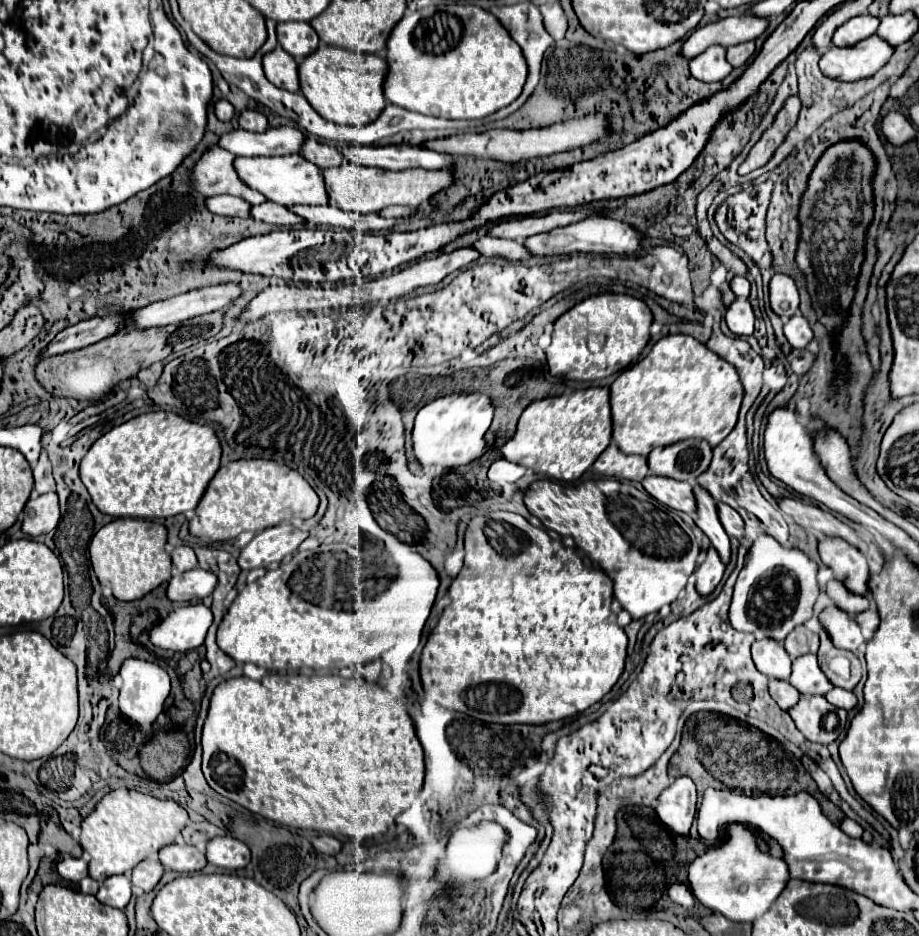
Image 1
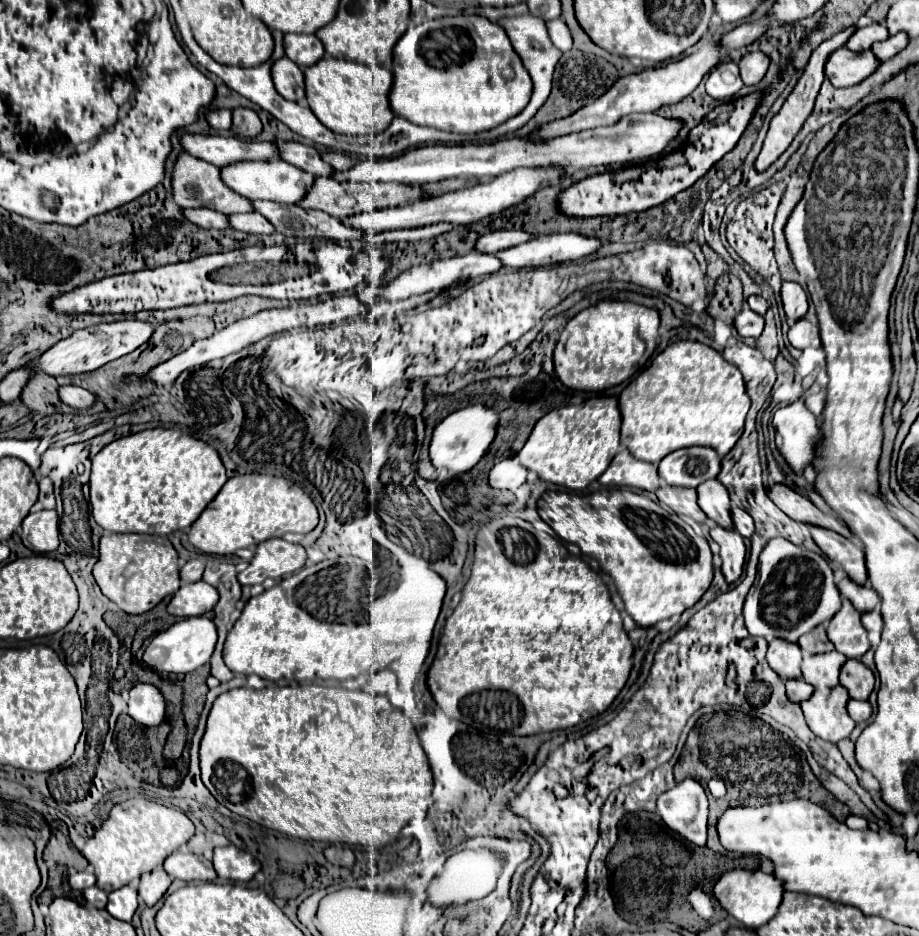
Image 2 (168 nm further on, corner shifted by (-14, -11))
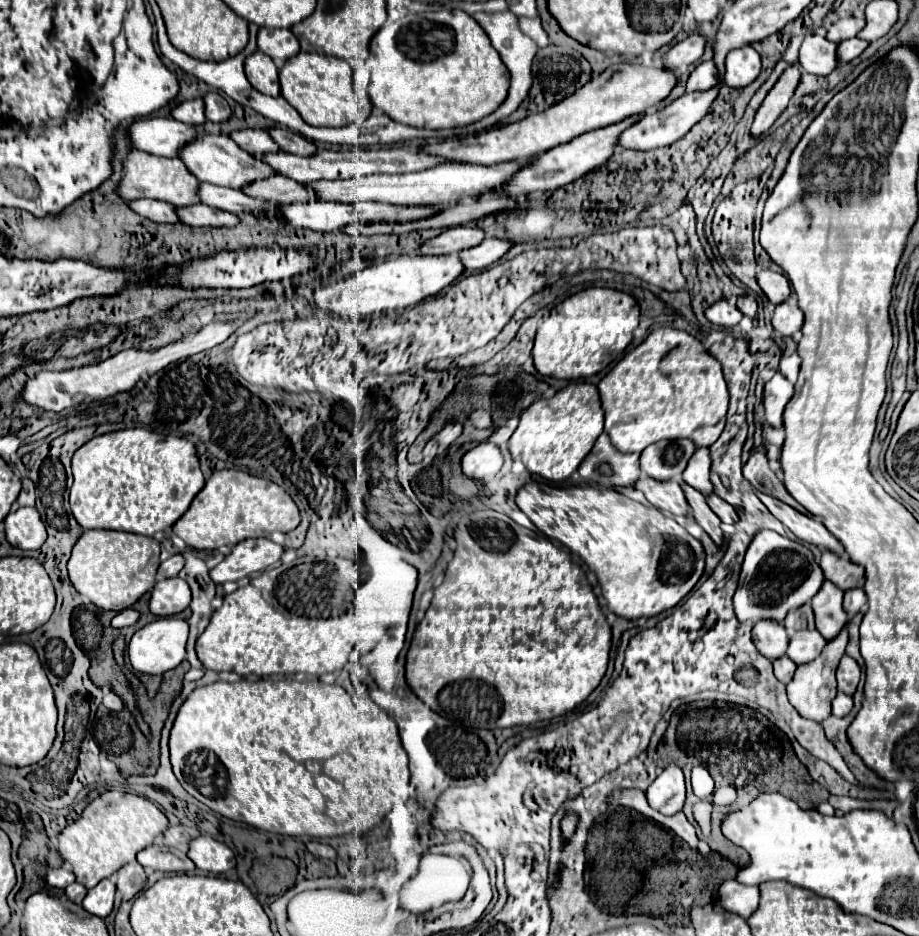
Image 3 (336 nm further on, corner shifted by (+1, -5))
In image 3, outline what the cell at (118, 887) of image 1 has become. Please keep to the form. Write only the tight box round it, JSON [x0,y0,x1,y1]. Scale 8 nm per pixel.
[83,880,115,918]

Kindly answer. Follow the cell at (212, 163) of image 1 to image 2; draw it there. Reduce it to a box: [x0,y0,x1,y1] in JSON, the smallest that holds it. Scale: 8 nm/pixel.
[172,154,252,214]

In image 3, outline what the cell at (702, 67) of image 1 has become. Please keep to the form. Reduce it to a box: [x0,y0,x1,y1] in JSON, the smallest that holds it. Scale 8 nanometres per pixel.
[687,60,719,92]

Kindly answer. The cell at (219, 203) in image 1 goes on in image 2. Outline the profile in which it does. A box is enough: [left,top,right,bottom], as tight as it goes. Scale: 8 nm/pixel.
[184,208,228,228]

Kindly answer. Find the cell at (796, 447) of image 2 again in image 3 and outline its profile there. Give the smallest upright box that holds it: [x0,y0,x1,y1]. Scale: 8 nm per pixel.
[763,374,793,428]

